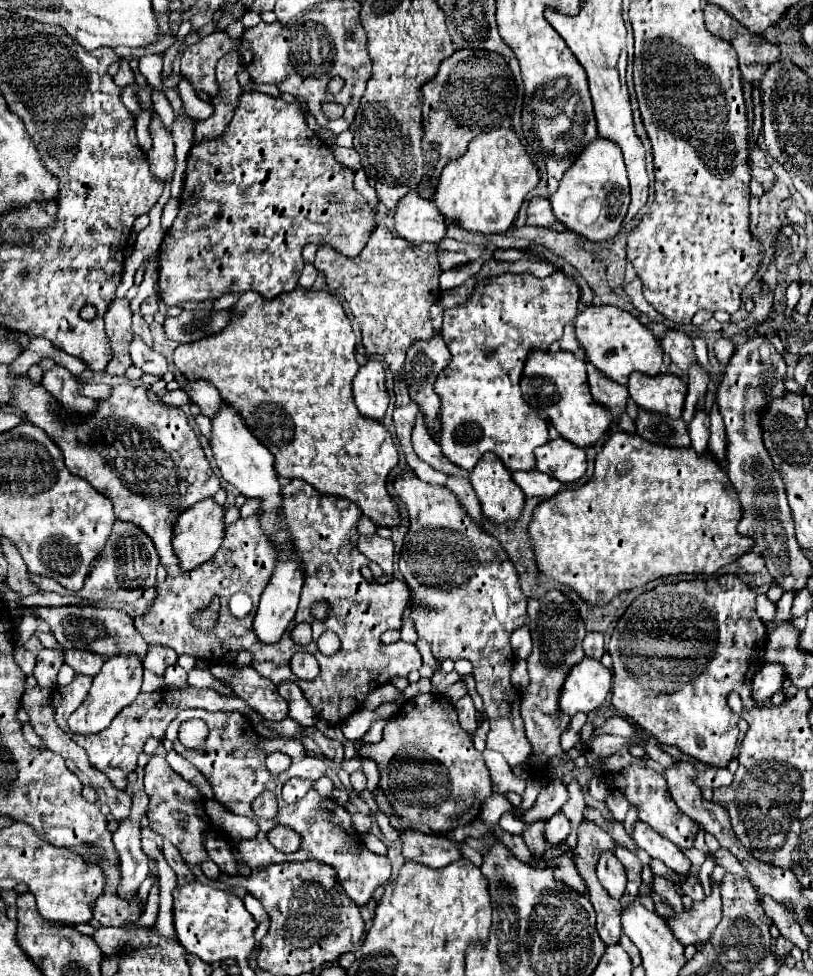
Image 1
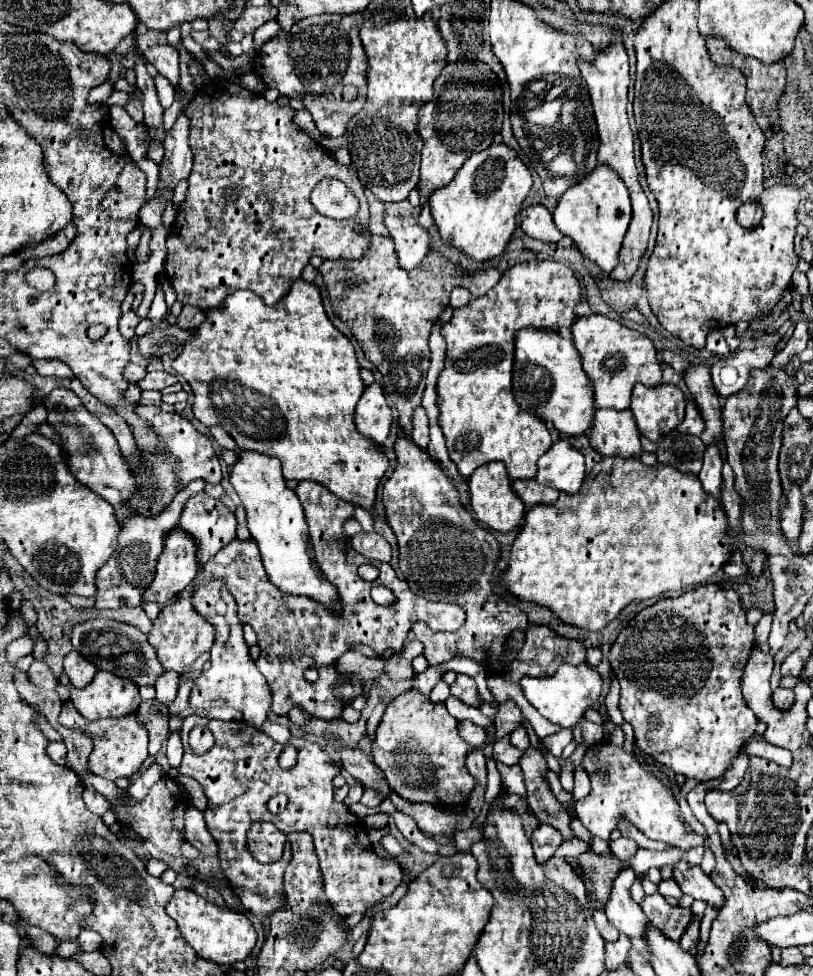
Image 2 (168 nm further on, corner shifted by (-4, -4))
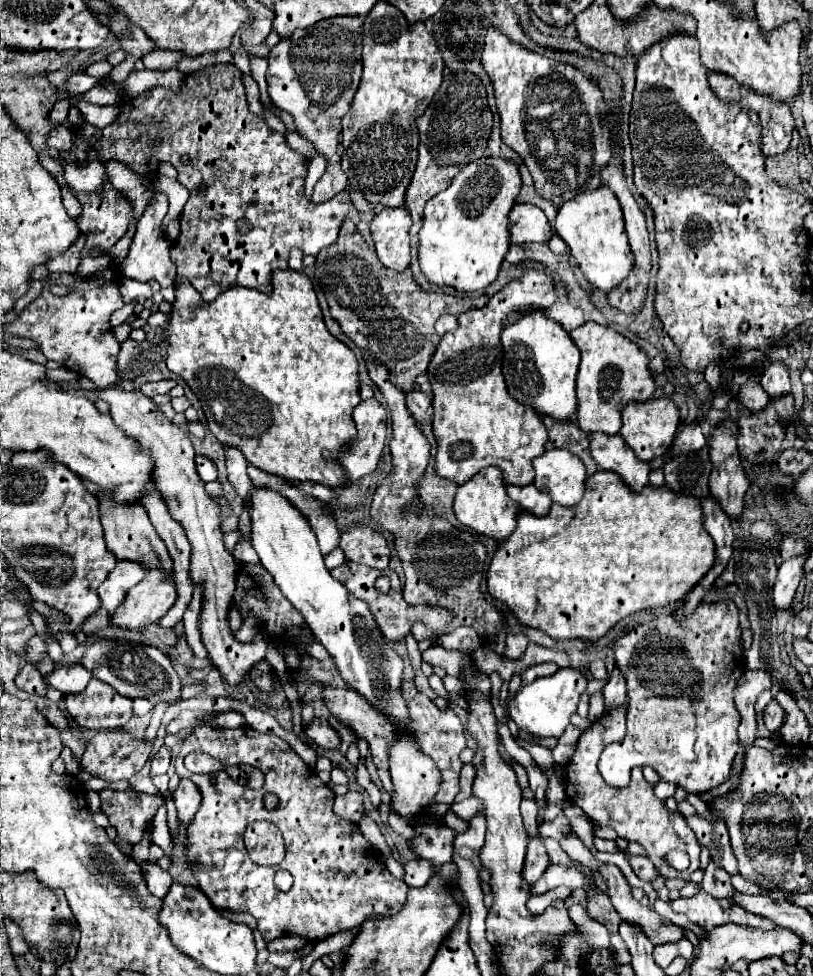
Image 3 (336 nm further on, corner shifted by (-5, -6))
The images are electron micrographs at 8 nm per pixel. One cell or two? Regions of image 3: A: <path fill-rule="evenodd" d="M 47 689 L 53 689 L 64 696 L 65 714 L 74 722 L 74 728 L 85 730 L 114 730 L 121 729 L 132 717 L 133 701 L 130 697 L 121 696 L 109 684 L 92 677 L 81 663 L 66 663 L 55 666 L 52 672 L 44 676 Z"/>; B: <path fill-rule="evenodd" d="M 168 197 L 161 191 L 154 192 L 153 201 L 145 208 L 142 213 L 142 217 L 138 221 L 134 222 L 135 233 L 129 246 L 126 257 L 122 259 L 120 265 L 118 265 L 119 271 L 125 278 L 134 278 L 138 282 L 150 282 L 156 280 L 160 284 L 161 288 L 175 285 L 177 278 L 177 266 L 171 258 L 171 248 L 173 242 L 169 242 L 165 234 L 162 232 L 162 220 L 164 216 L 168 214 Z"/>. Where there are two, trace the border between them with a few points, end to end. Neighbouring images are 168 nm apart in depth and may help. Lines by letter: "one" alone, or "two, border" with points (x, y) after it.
A: two, border (92, 677), (83, 689), (75, 693), (67, 693), (64, 696)
B: one

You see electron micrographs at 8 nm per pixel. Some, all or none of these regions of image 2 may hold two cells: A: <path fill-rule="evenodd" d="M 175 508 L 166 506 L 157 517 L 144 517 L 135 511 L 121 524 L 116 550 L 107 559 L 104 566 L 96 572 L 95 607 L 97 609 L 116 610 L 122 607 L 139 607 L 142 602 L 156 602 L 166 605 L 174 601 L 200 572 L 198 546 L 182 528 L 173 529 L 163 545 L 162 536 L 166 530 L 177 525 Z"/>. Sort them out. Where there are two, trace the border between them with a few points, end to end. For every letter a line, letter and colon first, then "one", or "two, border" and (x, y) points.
A: two, border (164, 546), (156, 561), (153, 578), (141, 595), (142, 601)

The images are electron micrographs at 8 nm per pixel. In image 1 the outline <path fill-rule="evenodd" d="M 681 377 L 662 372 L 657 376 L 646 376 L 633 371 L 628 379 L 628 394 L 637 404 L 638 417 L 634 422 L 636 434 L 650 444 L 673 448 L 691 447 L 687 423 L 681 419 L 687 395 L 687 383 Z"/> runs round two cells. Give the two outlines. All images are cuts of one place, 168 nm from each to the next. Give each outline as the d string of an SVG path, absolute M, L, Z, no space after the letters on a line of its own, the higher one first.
M633 371L628 379L628 394L643 412L681 419L688 389L683 381L673 373L646 376Z
M638 409L634 422L636 434L650 444L673 448L691 447L687 423L682 419L666 417L665 414L646 413Z

